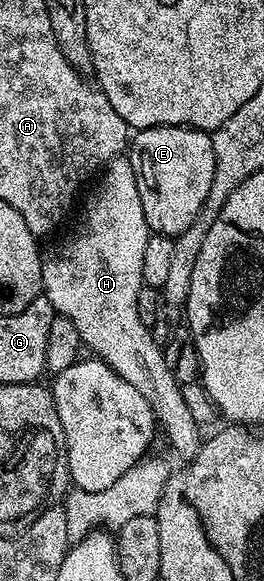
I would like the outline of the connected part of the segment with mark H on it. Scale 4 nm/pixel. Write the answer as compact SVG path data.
M120 155L110 162L102 170L101 176L98 178L99 190L91 197L91 202L83 209L83 218L79 221L79 226L75 229L75 234L64 243L59 249L59 254L56 257L47 257L43 263L43 288L42 292L49 299L49 303L55 308L56 314L60 317L67 317L73 323L73 327L77 327L79 332L79 340L84 346L87 345L92 349L94 356L98 360L104 361L117 375L121 375L121 379L125 379L125 383L129 383L129 387L133 387L143 397L143 400L147 402L152 413L155 414L158 422L167 428L167 437L171 440L171 445L175 449L188 449L188 451L194 450L196 446L200 444L201 436L199 437L199 429L195 426L195 417L191 414L191 409L187 406L187 401L183 398L184 390L181 388L178 381L175 380L175 374L172 366L163 358L164 350L154 341L154 335L152 330L143 322L141 315L137 311L137 295L141 291L143 284L143 276L141 275L141 259L145 256L145 243L149 236L149 230L147 228L147 220L145 219L145 211L141 207L141 195L137 191L137 179L135 178L135 172L131 166L130 160L126 156Z

